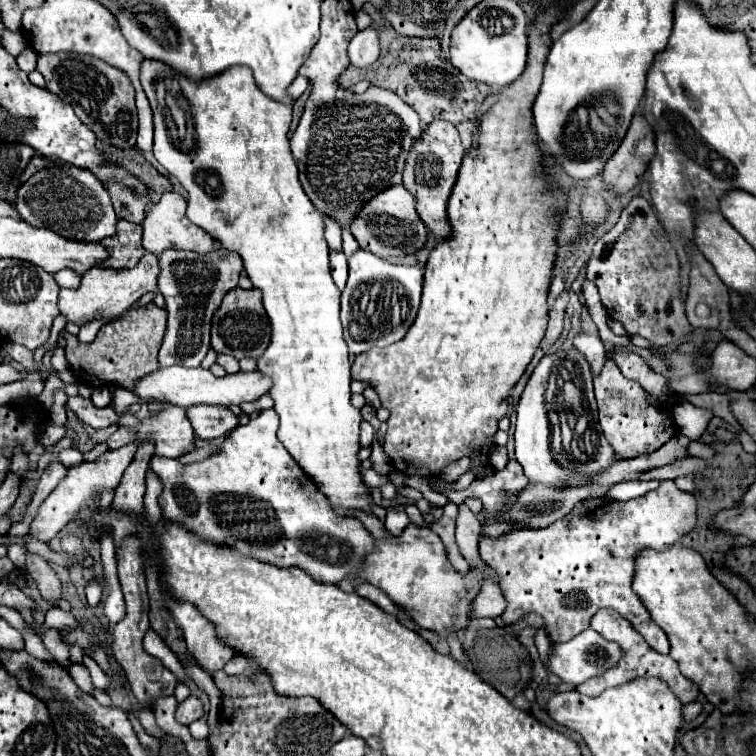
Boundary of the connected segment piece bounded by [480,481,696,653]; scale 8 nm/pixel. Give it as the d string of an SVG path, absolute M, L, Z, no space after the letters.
M662 481L660 487L658 487L656 491L648 491L646 495L636 497L636 499L630 499L630 501L608 501L608 503L600 505L596 511L592 511L590 515L582 517L582 519L574 519L574 521L566 521L566 523L560 519L560 521L552 523L552 525L546 527L546 529L518 529L518 531L506 535L506 537L502 537L502 539L482 539L482 541L480 541L480 557L482 557L482 559L498 573L498 577L500 577L500 589L502 589L502 595L504 595L504 599L506 599L506 611L504 611L501 616L501 618L504 619L504 623L516 623L518 619L522 619L524 615L528 615L528 613L534 611L534 613L538 613L538 615L544 619L544 631L546 631L548 637L550 637L550 645L554 645L554 643L570 641L574 635L578 635L580 631L584 631L584 629L590 625L592 615L594 615L600 607L606 607L606 609L618 611L624 619L628 619L630 625L632 625L636 631L640 631L640 635L648 641L648 645L650 645L654 651L658 651L658 653L668 653L668 651L670 651L668 637L664 635L664 631L662 631L658 625L652 623L652 619L650 619L646 607L642 605L642 601L638 599L638 595L636 595L636 593L632 591L632 587L630 587L630 585L632 585L632 575L634 575L634 555L636 555L638 549L642 549L642 547L654 547L654 549L662 549L662 547L664 547L664 549L666 549L666 547L678 543L678 539L680 539L682 535L686 535L694 525L696 525L696 499L694 499L694 495L692 495L692 493L686 493L686 491L682 491L682 489L678 489L674 481Z

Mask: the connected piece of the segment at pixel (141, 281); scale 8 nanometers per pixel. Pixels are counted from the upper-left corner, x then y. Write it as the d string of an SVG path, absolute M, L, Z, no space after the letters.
M144 253L140 263L128 271L112 271L112 269L90 269L82 275L82 283L78 289L60 289L58 309L70 323L84 325L94 319L114 319L120 317L126 309L130 309L144 293L156 291L158 277L158 259L152 253Z

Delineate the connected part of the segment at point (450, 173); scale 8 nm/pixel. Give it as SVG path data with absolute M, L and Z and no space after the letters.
M434 119L428 125L428 129L418 137L418 141L412 145L412 151L404 167L404 187L416 197L416 209L420 219L438 239L452 237L452 225L448 221L446 207L448 207L448 197L454 189L454 181L460 171L462 159L464 159L464 147L456 127L450 121Z

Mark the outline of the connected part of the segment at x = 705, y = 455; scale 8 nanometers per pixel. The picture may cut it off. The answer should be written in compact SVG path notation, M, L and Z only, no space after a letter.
M690 441L690 445L688 445L688 453L690 455L698 455L698 457L702 457L702 459L710 459L712 455L714 455L714 451L706 445L706 443L702 443L702 441Z

